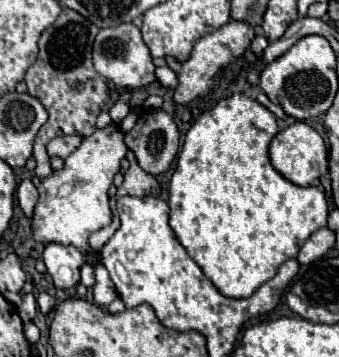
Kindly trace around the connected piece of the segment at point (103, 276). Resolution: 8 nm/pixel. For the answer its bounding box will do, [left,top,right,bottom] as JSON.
[93,264,117,306]

